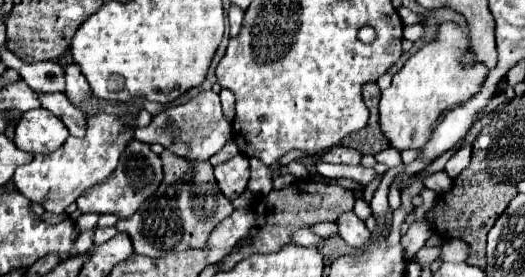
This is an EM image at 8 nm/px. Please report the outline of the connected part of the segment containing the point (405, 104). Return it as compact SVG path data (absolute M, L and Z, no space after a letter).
M445 22L439 26L437 40L411 54L405 66L393 76L393 84L381 94L379 104L379 126L383 136L389 140L391 148L399 152L409 148L423 150L423 146L431 140L439 116L445 110L467 102L481 90L481 84L487 78L487 68L481 62L469 68L463 68L457 62L457 58L461 58L467 50L469 46L463 30L457 24Z

